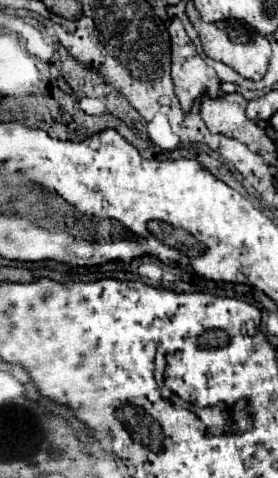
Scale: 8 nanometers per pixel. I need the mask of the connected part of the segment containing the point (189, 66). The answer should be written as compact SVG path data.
M173 19L169 35L171 35L171 77L175 83L175 95L181 103L181 109L189 113L195 99L203 95L219 97L221 81L213 67L205 65L205 61L197 55L197 49L191 43L179 19Z

